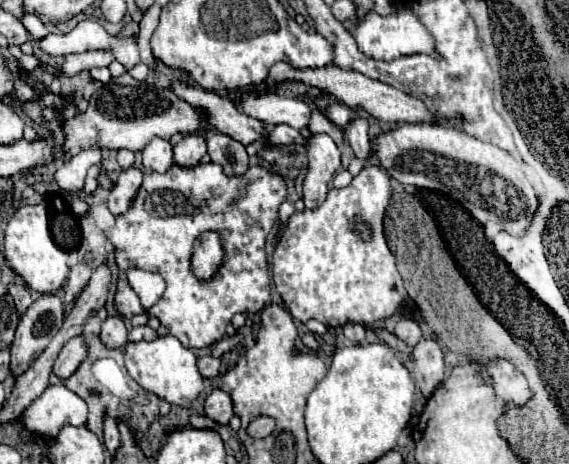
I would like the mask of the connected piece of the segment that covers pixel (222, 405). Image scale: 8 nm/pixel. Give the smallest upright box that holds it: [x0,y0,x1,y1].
[204,389,234,425]

